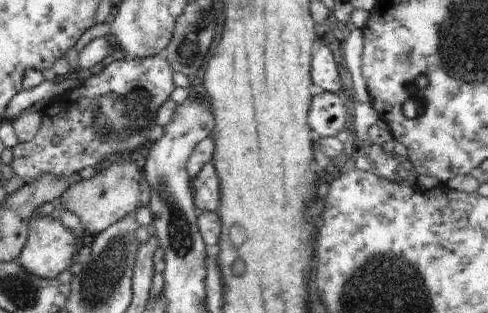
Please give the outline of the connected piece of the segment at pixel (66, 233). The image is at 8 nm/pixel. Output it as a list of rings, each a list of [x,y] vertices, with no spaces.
[[[38,207],[33,210],[28,221],[28,236],[17,260],[28,272],[53,279],[72,265],[71,257],[77,251],[77,236],[59,218],[41,214]]]

